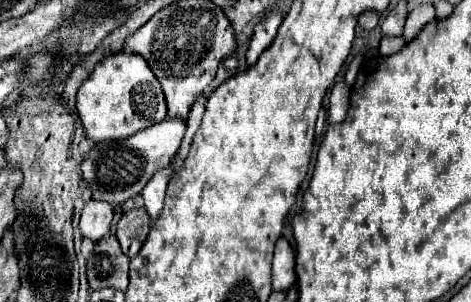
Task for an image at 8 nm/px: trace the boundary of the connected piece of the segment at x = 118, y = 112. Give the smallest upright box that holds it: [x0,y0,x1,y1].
[77,52,167,142]

